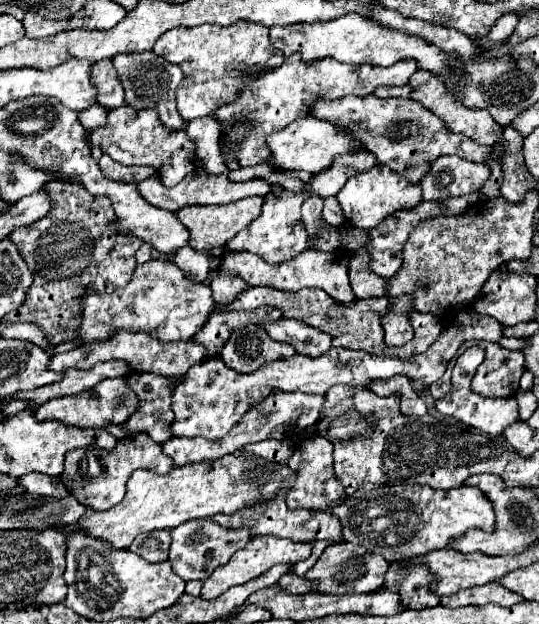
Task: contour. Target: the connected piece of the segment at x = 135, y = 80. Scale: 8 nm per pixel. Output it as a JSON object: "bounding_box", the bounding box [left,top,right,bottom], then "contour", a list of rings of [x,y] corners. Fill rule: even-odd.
{"bounding_box":[113,51,185,129],"contour":[[[153,51],[117,55],[113,59],[113,65],[117,69],[117,77],[121,77],[121,85],[125,89],[125,103],[127,105],[139,107],[137,101],[159,101],[159,103],[153,105],[153,109],[157,109],[165,129],[181,129],[181,125],[185,121],[181,119],[181,115],[177,113],[177,107],[175,107],[175,91],[181,85],[183,73],[177,65],[165,61],[163,57],[157,57]]]}

